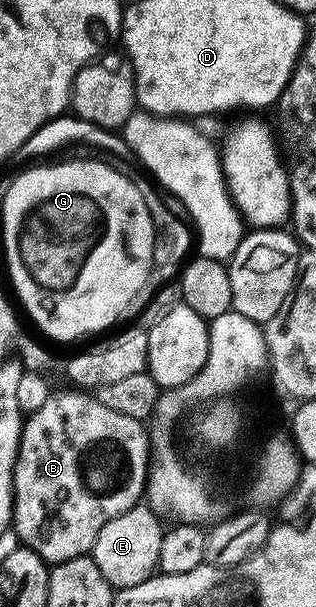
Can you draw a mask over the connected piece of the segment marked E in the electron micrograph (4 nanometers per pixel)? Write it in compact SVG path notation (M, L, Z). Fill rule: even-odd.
M135 506L120 518L112 518L96 534L93 557L100 574L115 590L140 586L140 582L149 580L158 572L158 559L160 558L160 542L164 535L163 521L155 515L149 506Z

